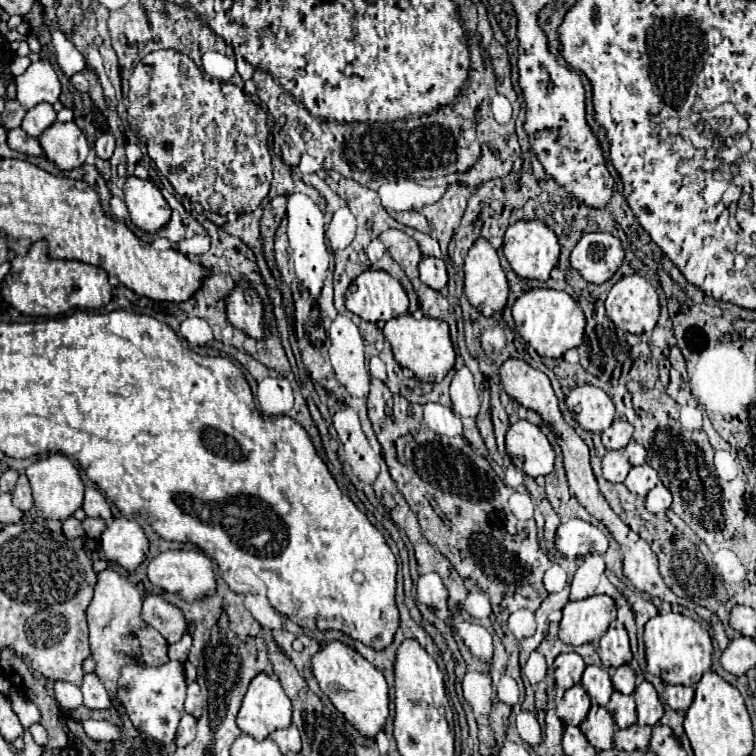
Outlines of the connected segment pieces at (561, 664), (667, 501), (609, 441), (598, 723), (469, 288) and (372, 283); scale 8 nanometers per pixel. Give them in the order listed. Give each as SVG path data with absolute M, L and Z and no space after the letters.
M562 653L556 657L554 661L554 677L556 677L556 685L562 689L570 689L572 685L580 683L582 675L584 675L586 663L582 661L582 657L578 653Z
M662 483L656 485L656 487L648 493L648 497L646 497L646 509L648 509L650 513L654 513L654 515L668 511L670 505L672 505L672 493L670 493Z
M616 419L604 433L602 433L602 443L606 449L624 449L632 441L632 425L624 419Z
M592 705L588 717L580 723L580 729L586 735L586 739L596 747L596 751L614 747L616 723L612 721L612 715L604 707Z
M478 237L464 259L464 293L468 301L484 315L504 309L508 299L508 281L492 243Z
M368 269L352 281L346 309L364 321L382 323L408 313L408 295L396 277Z

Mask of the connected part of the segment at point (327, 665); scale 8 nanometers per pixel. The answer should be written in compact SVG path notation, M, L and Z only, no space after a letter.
M342 643L324 645L312 659L314 677L318 679L320 689L330 697L332 705L344 715L344 719L364 737L376 739L380 731L384 731L388 721L388 685L384 675L368 663L356 649L344 647Z

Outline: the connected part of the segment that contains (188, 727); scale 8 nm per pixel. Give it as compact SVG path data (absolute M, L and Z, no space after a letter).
M184 715L180 719L180 725L178 725L178 733L176 733L174 743L178 747L184 747L184 745L192 743L194 737L196 737L196 719L192 715Z

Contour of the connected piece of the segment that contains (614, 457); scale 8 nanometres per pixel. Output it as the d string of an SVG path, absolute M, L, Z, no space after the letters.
M608 451L602 459L602 475L610 483L622 483L630 469L632 465L628 465L628 457L624 457L624 451Z

